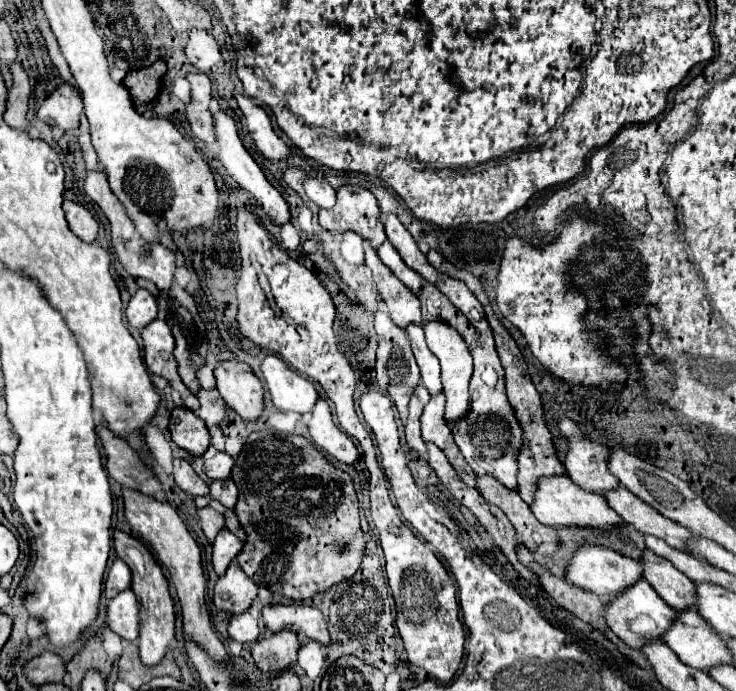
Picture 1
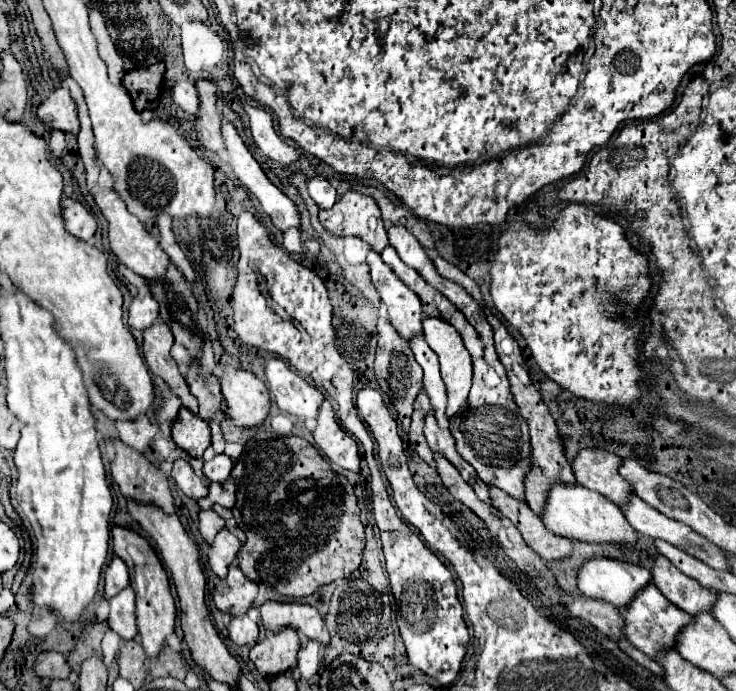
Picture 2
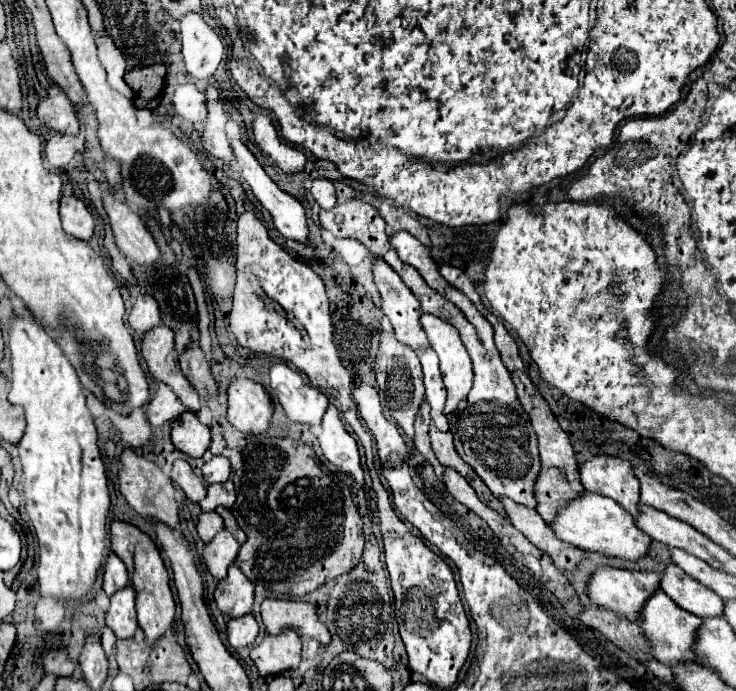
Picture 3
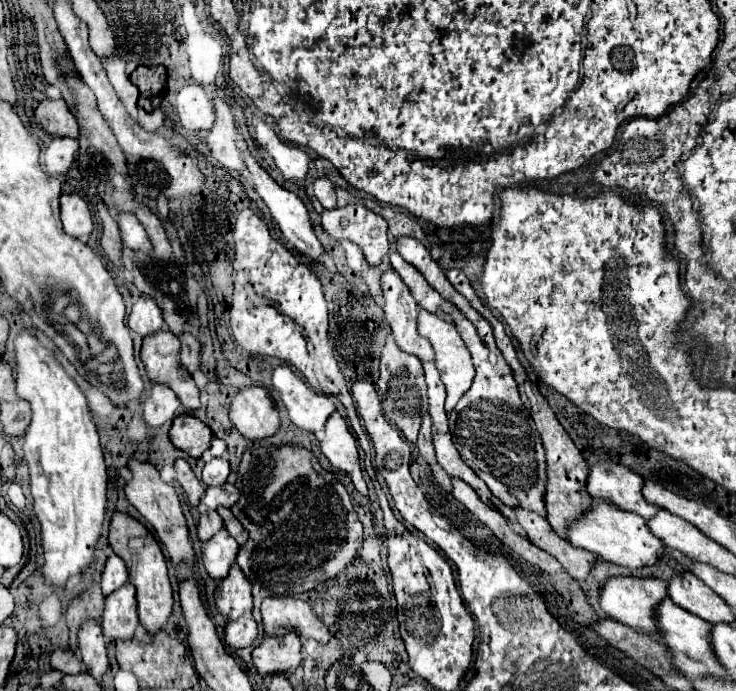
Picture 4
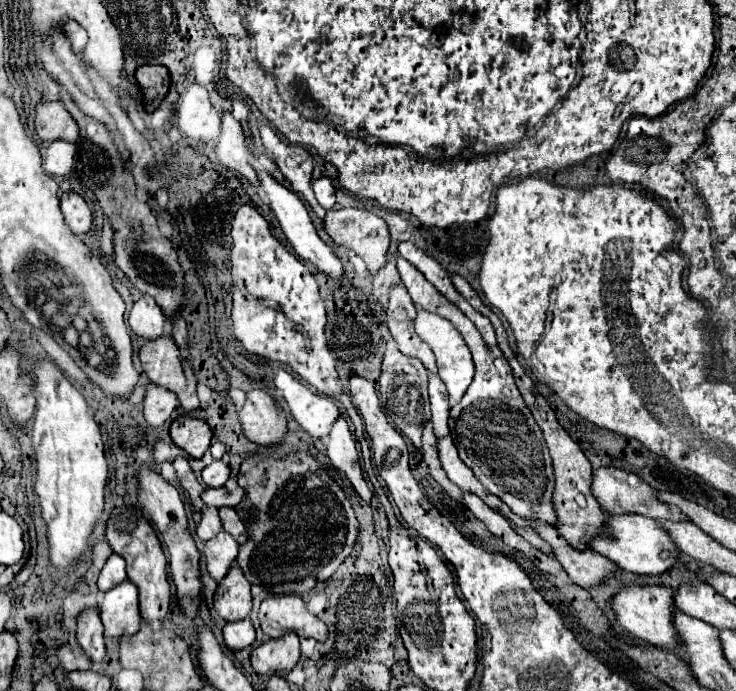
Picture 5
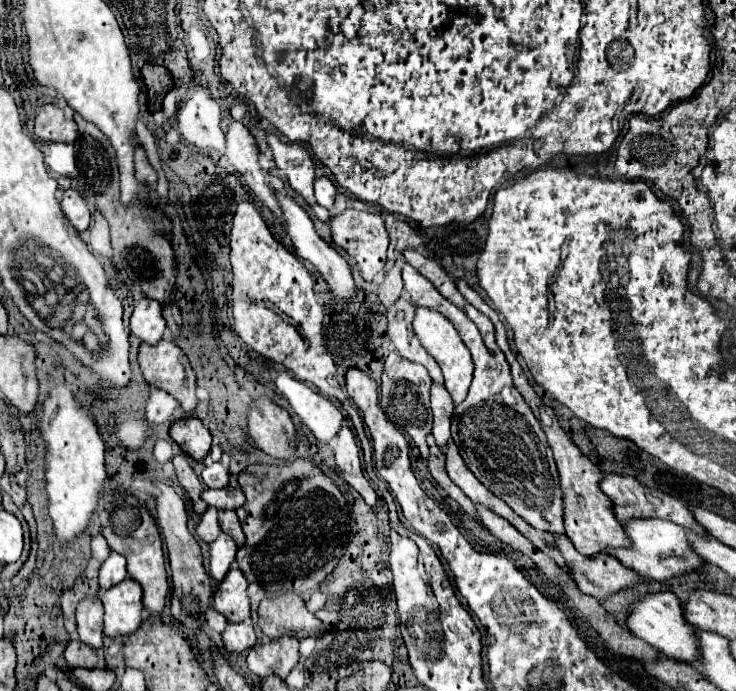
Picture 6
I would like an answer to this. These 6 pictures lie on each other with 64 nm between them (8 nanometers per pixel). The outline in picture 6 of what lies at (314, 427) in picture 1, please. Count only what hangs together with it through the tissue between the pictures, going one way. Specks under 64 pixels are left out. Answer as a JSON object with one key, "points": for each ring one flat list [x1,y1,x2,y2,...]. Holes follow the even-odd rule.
{"points":[[342,428,338,432,332,448,334,448,334,454,336,454,336,464,338,464,344,480,364,498,364,502,370,508,376,508,378,496,376,496,374,488,370,486,370,482,362,474,358,446,356,446,356,438,354,438,352,430,350,428]]}

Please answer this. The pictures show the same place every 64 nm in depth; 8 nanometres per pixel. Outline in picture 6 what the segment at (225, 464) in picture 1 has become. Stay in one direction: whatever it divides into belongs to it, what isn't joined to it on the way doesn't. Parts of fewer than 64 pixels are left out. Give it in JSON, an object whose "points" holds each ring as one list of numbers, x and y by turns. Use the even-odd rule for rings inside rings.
{"points":[[220,462,204,468,202,478,208,488,226,488,228,486,228,470]]}

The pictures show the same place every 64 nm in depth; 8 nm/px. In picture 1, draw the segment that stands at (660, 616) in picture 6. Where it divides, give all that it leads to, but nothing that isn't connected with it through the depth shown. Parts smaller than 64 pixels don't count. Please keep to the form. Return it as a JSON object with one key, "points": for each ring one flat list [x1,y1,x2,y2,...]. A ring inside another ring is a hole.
{"points":[[586,544,576,550,574,558,570,560,570,566,566,568,566,576,578,588,596,592,598,596,618,596,620,592,624,592,624,588,630,588,632,584,636,584,636,580,642,580,642,564,614,550]]}

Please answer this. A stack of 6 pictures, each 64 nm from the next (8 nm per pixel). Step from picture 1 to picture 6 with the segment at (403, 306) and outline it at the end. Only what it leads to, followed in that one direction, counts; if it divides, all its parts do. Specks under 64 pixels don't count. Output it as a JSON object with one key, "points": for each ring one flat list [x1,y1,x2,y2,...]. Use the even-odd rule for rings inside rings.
{"points":[[400,298,390,310,388,310,388,334,398,350,398,354,414,364,422,364,426,366,426,370,430,372,430,378,436,384,444,384,442,380,442,372,438,368,438,364,432,360,432,356,424,350,424,346,420,344,418,336,412,330,412,318,414,318,414,306]]}

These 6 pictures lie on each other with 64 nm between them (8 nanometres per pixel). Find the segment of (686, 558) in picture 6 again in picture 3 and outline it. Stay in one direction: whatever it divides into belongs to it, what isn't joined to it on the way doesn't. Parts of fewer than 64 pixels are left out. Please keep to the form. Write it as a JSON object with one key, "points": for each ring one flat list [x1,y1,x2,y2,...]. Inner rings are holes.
{"points":[[584,492,568,506,564,506,558,512,552,530,560,540,576,548,632,562,644,558,652,546,652,538,646,532,640,532,640,528,636,528,636,520,630,512,620,508,620,504,616,504,612,498,604,498,600,494,590,494,590,492]]}

